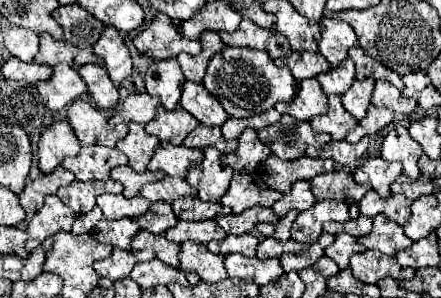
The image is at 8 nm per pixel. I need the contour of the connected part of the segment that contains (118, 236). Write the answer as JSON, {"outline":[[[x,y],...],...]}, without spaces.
{"outline":[[[101,219],[95,229],[91,231],[91,235],[101,241],[101,243],[111,243],[113,247],[119,249],[129,249],[131,251],[131,239],[133,235],[139,231],[139,225],[135,225],[133,219],[117,219],[117,221],[109,221],[109,219]]]}

